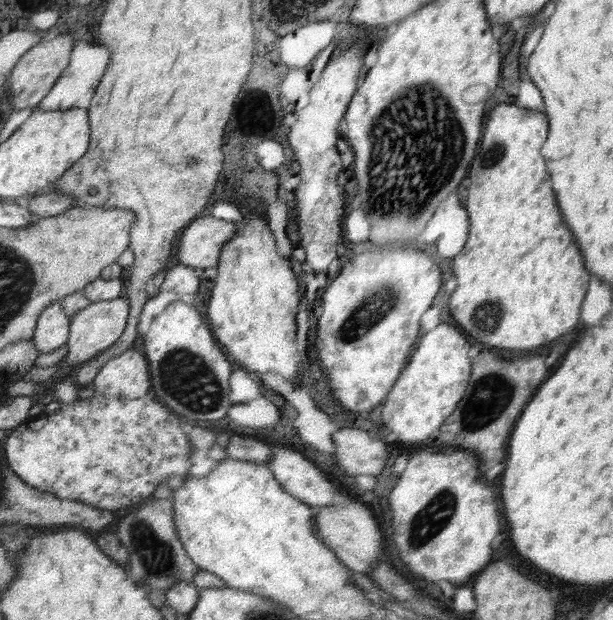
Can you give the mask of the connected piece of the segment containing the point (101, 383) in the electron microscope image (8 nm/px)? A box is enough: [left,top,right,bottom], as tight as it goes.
[93,348,151,398]

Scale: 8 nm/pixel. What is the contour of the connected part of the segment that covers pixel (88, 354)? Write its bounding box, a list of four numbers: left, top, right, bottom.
[62,298,130,366]

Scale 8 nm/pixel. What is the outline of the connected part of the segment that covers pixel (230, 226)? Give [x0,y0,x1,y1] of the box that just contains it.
[178,215,236,270]

